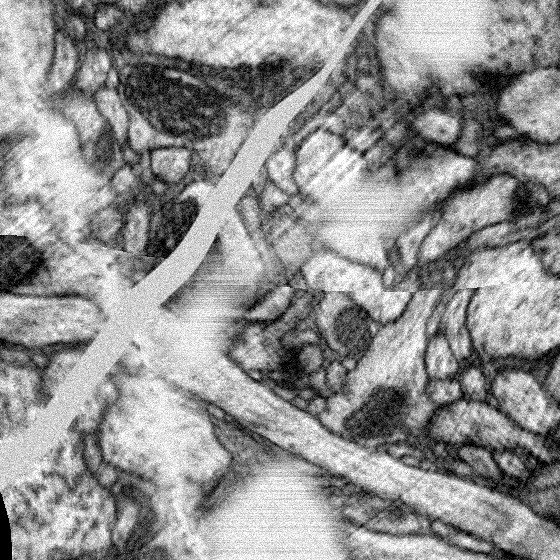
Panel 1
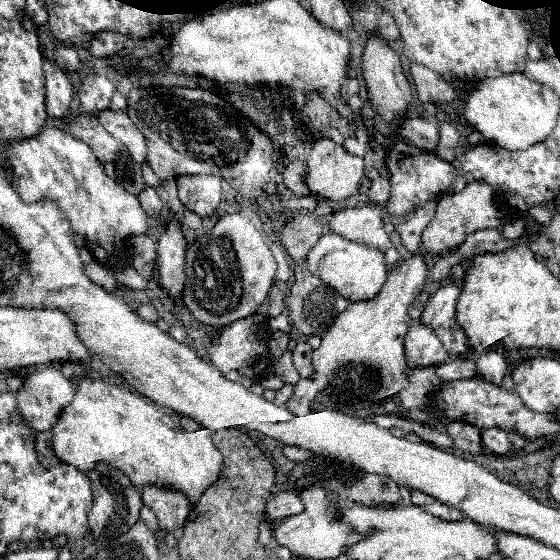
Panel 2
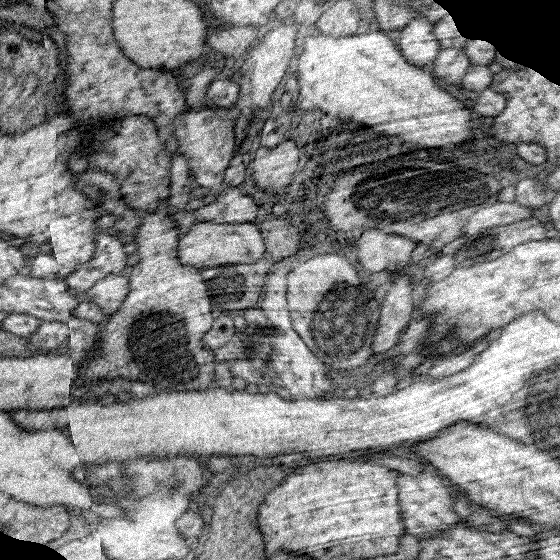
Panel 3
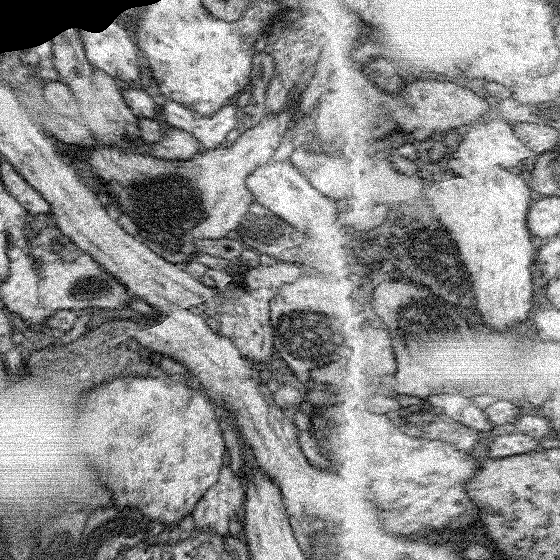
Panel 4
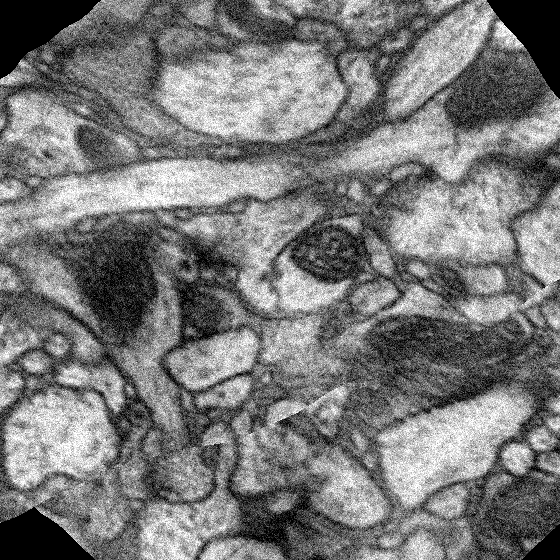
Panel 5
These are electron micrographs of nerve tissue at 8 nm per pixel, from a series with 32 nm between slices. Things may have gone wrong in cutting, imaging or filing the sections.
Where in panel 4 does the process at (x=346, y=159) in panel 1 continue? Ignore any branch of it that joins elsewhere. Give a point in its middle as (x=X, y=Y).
(x=380, y=183)

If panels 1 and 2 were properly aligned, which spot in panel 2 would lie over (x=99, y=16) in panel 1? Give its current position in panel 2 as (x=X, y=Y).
(x=95, y=44)

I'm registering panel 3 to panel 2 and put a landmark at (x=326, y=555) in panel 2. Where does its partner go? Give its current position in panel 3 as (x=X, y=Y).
(x=126, y=559)

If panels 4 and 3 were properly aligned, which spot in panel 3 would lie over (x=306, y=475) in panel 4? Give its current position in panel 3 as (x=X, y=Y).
(x=475, y=379)

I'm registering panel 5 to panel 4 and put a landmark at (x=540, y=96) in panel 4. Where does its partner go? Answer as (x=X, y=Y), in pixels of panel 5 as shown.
(x=429, y=549)

